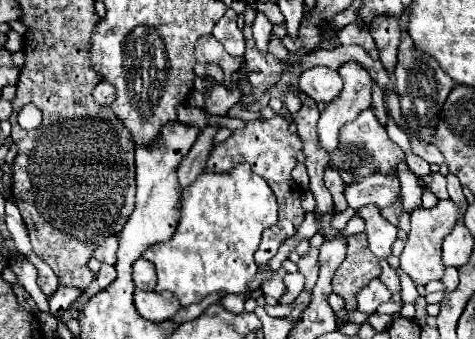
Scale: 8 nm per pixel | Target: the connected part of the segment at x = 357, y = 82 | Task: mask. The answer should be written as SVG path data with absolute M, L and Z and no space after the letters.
M346 61L338 73L344 79L344 89L338 99L328 103L326 111L320 113L318 119L318 145L330 155L338 147L338 135L342 125L352 121L362 109L370 107L370 85L372 77L368 71L356 63L356 61Z

